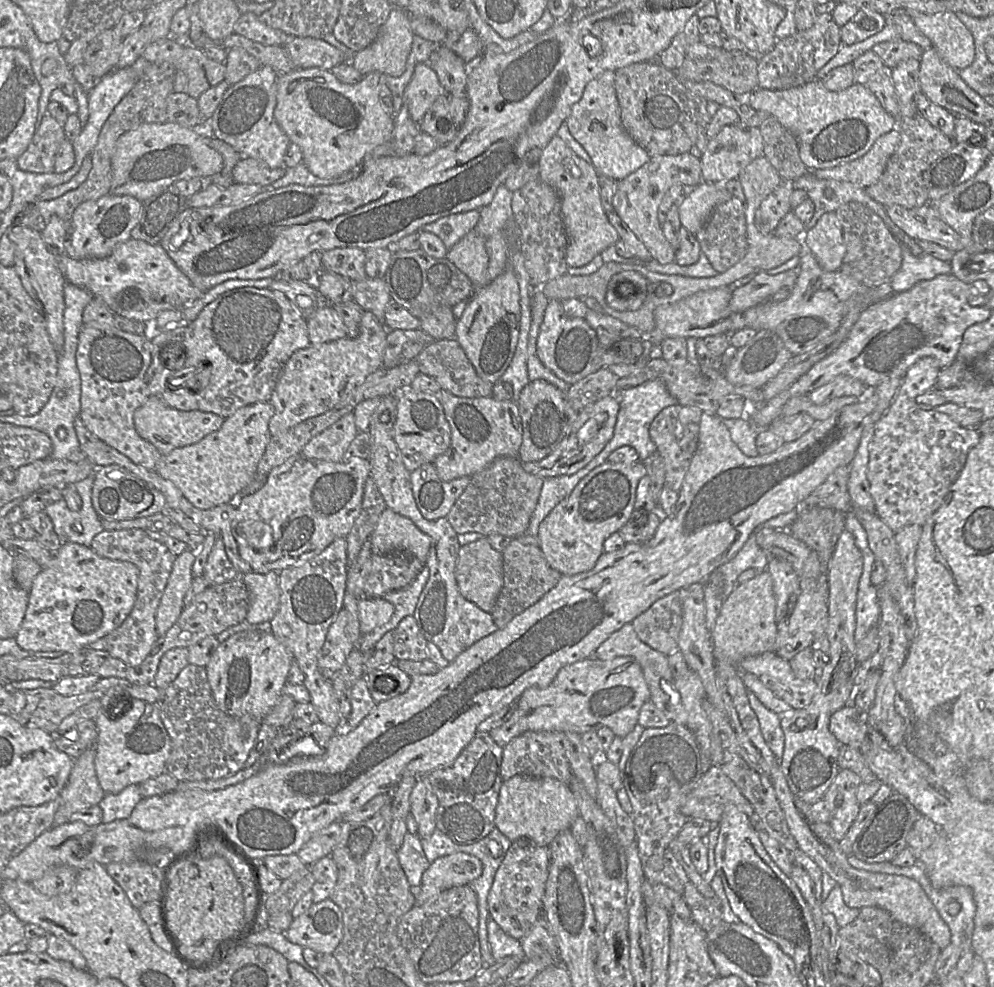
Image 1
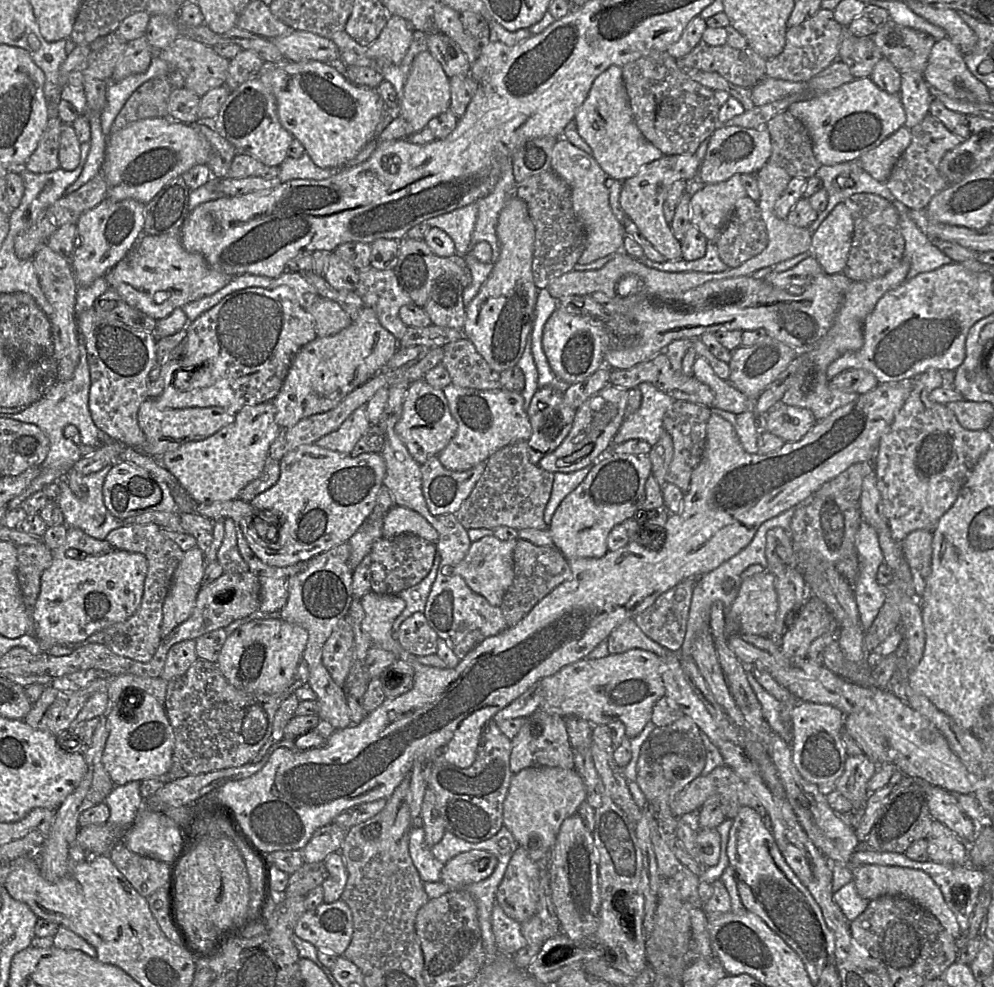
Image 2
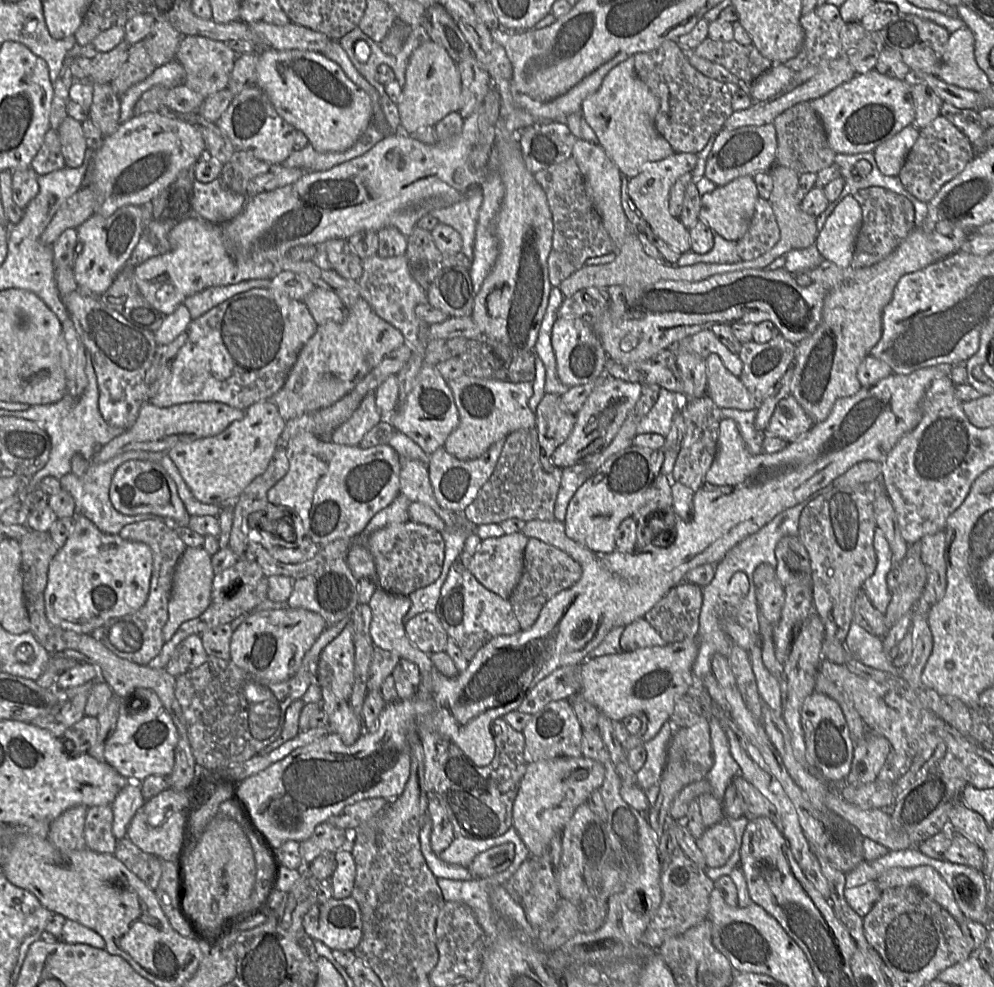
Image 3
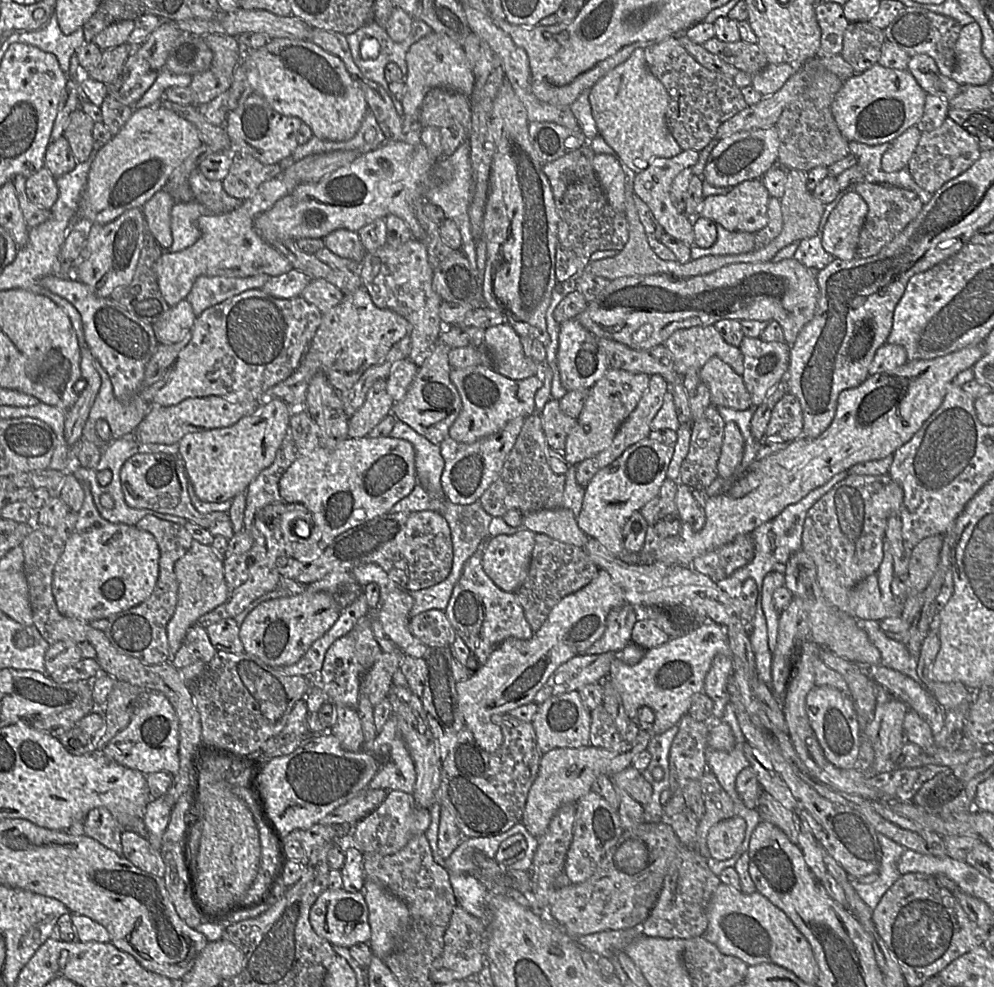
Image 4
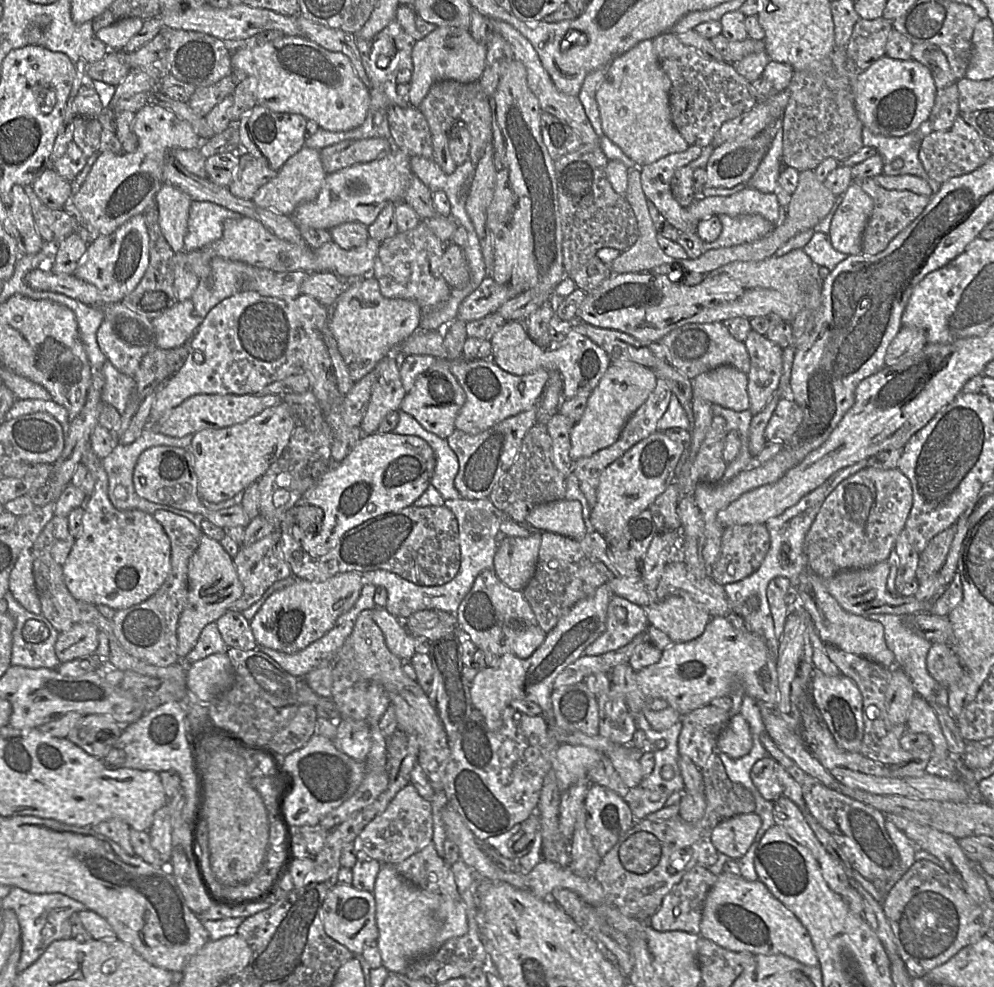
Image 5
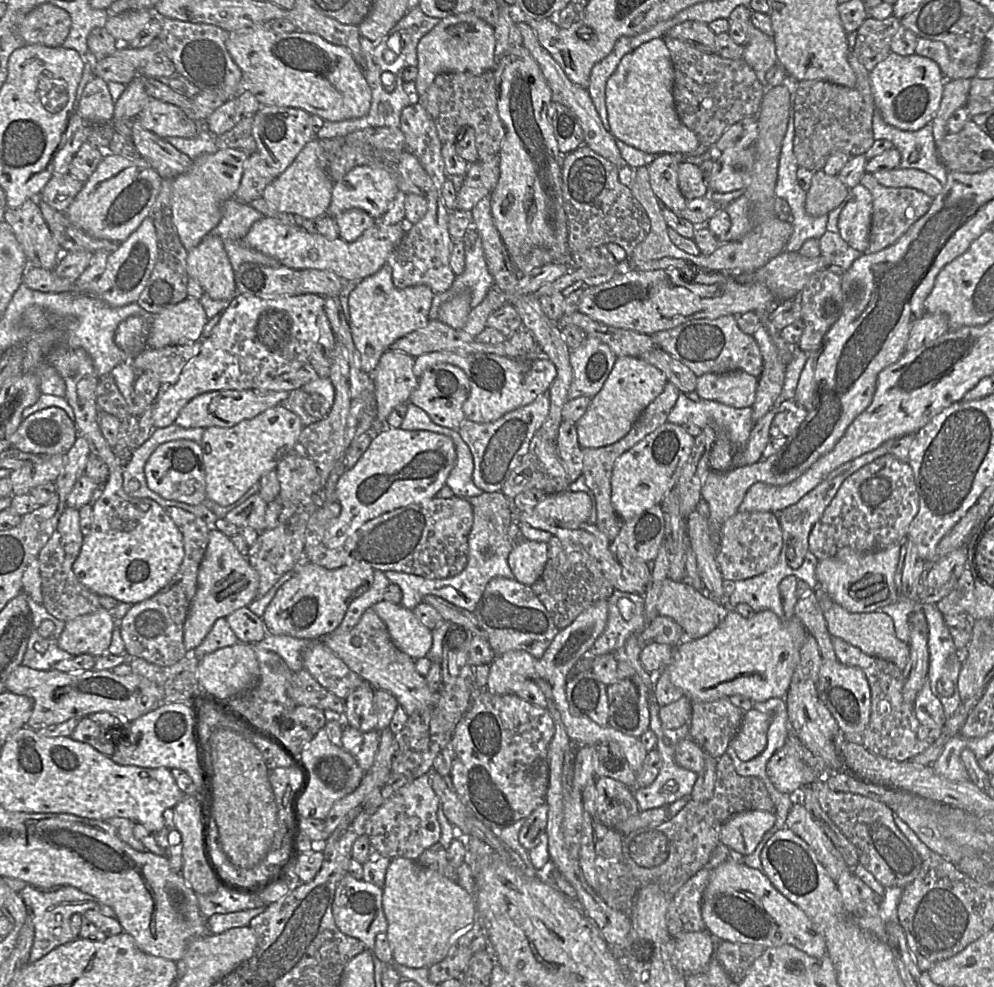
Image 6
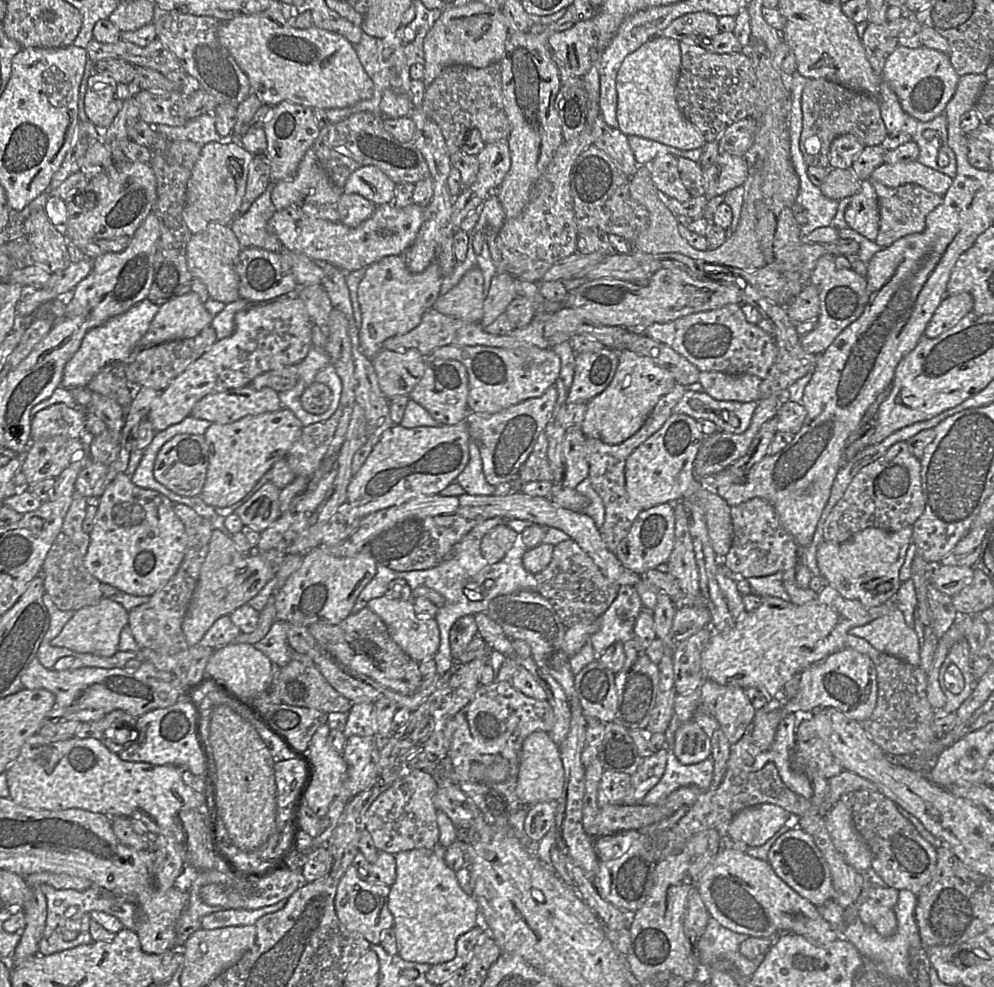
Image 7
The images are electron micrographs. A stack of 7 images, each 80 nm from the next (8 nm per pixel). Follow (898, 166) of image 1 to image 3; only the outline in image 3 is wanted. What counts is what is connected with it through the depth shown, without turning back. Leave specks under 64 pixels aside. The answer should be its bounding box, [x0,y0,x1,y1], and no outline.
[897,115,976,203]

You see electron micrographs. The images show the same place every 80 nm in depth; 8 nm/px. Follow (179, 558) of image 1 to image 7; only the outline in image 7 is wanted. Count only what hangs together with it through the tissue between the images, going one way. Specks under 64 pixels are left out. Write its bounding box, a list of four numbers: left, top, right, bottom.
[182,529,276,646]

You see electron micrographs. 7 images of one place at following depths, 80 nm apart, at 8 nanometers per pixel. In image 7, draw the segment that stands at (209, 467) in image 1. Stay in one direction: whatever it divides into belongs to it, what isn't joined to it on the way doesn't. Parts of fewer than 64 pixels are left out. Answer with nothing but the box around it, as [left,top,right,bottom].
[200,408,303,507]

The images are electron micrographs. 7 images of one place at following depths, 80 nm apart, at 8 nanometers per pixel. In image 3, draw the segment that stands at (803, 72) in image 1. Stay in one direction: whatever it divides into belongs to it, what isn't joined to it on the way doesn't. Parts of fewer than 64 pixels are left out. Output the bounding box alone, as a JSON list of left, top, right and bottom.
[783,3,846,72]

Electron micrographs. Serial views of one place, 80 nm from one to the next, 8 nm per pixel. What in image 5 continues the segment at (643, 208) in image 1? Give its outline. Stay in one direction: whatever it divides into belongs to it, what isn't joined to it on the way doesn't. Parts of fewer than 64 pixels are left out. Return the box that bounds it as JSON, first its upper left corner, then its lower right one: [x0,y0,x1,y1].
[641,146,702,233]

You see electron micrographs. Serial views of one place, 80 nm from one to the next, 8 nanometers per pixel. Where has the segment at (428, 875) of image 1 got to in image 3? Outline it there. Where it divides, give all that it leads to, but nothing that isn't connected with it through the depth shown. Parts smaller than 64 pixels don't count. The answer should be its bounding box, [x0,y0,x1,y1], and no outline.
[467,843,514,879]

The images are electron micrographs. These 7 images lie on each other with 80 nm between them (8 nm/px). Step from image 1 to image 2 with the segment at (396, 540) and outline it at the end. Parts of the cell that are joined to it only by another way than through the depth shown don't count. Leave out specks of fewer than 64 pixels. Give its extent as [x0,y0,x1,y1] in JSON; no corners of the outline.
[382,505,438,543]

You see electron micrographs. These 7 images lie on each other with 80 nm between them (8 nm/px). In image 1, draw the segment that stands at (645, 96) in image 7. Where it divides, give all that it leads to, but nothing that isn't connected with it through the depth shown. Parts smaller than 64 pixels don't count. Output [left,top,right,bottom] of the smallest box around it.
[564,70,651,181]

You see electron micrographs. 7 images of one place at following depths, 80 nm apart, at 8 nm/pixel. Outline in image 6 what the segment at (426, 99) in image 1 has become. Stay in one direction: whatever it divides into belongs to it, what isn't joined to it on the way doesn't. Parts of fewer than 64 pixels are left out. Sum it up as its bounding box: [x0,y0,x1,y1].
[416,11,495,96]

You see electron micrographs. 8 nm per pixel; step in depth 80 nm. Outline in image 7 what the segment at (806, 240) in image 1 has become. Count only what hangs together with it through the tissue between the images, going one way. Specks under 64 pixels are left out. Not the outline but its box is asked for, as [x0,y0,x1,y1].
[844,179,879,241]

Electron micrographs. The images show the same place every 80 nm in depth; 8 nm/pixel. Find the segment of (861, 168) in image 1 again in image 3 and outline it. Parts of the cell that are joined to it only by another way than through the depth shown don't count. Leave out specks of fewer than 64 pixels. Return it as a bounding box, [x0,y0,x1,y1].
[872,124,919,175]

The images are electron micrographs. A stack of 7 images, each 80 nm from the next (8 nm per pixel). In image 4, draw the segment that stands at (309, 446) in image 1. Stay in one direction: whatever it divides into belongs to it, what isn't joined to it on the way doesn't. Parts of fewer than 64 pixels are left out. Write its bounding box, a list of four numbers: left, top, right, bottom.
[348,379,395,438]

